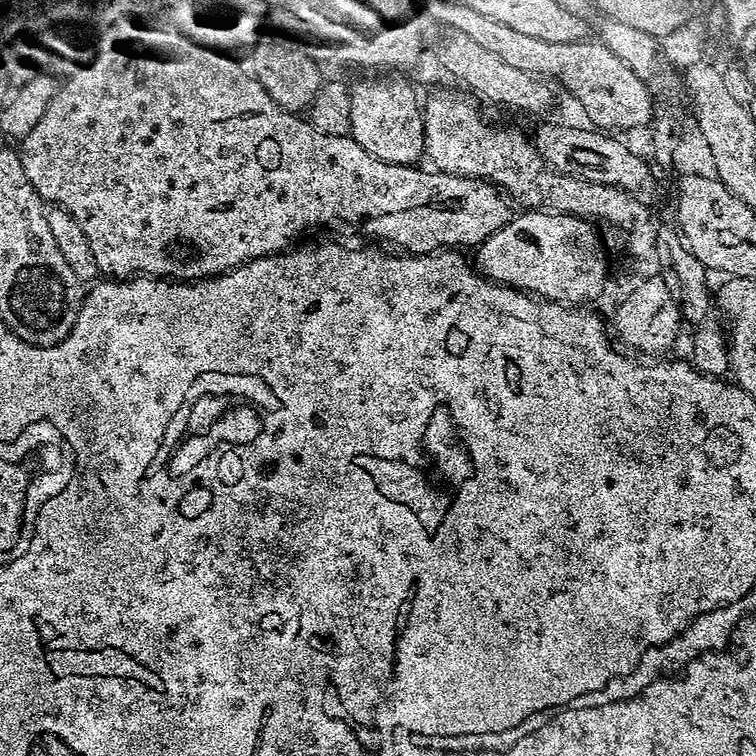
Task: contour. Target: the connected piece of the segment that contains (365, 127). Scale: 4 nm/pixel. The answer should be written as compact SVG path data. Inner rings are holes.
M376 74L373 80L360 80L350 88L350 133L352 139L370 150L374 158L382 158L387 164L415 165L416 159L424 156L424 114L421 101L416 101L416 92L403 80L400 74Z

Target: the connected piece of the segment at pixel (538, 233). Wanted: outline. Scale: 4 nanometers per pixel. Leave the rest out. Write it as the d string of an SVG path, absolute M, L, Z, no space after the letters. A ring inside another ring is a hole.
M524 210L513 215L483 244L475 249L474 264L481 276L507 288L518 288L542 300L555 300L557 304L569 306L588 306L604 292L604 279L608 276L608 256L604 244L596 233L597 225L580 216L543 210Z

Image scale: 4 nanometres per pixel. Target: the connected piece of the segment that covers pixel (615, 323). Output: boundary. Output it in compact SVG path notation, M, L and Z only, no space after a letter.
M655 274L642 280L644 281L637 288L632 288L625 294L624 301L617 306L616 313L612 316L612 324L610 320L610 328L615 339L625 349L633 348L628 350L633 353L645 352L648 355L645 357L656 358L664 354L659 352L666 351L679 338L682 319L673 285L667 279Z

